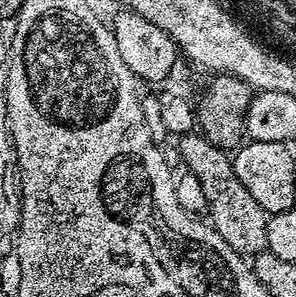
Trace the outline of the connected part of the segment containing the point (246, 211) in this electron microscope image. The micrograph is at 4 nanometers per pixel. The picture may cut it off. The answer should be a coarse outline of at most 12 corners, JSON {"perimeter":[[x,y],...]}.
{"perimeter":[[205,135],[179,137],[211,226],[237,254],[266,250],[269,214]]}

